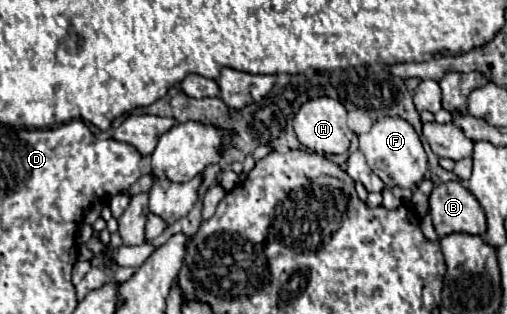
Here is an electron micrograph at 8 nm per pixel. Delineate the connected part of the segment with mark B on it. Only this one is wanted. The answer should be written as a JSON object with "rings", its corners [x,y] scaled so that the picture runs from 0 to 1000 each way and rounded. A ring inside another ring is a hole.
{"rings":[[[872,580],[856,592],[848,618],[848,688],[868,758],[892,739],[959,739],[959,688],[951,656],[907,580]]]}

